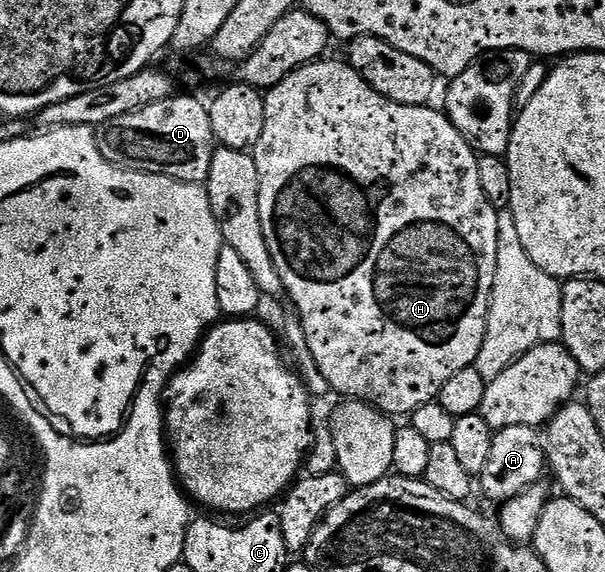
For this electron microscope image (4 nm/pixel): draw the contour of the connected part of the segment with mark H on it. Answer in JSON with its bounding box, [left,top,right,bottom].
[254,58,500,418]

